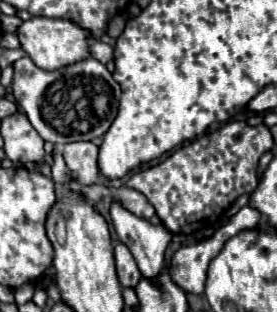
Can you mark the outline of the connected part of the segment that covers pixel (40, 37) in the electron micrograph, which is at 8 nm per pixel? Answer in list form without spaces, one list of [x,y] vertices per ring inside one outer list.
[[[33,16],[31,20],[25,20],[17,28],[17,38],[21,42],[21,48],[27,52],[27,56],[35,62],[35,66],[43,70],[59,70],[63,66],[89,58],[89,42],[91,42],[89,32],[69,20]]]

